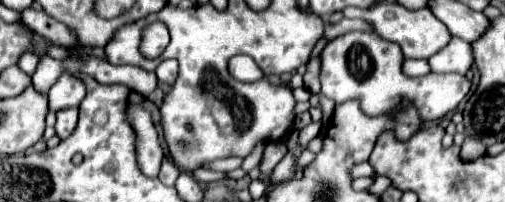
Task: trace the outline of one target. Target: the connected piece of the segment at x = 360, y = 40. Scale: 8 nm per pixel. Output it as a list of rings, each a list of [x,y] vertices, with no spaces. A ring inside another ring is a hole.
[[[348,32],[330,40],[322,50],[322,94],[336,104],[358,100],[368,116],[394,116],[406,98],[418,110],[422,122],[432,122],[454,110],[470,90],[470,80],[460,74],[428,74],[410,78],[402,72],[404,56],[398,44],[380,38],[376,32]]]

